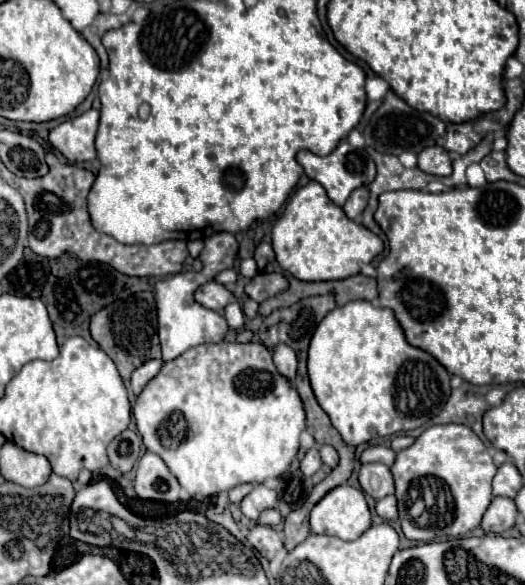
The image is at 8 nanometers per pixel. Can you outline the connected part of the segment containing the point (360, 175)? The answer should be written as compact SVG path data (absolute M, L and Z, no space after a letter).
M341 141L337 145L337 149L325 157L313 155L311 151L299 151L297 161L305 169L307 177L321 183L323 189L327 191L327 197L339 207L345 203L345 199L351 195L351 191L355 191L359 187L367 187L375 179L375 161L371 159L371 155L363 149L351 147L347 141Z

